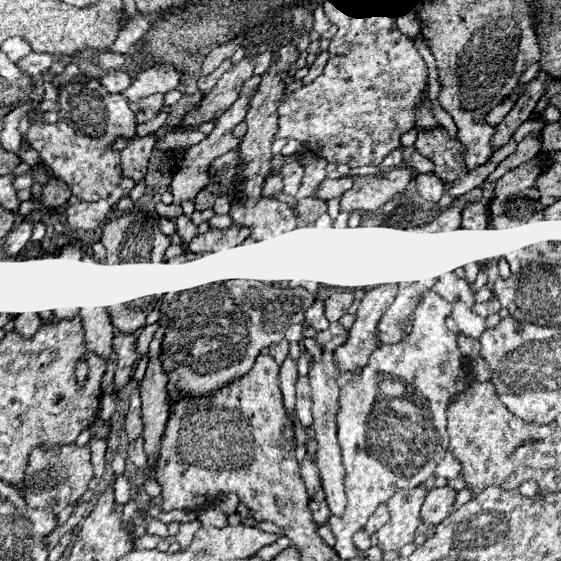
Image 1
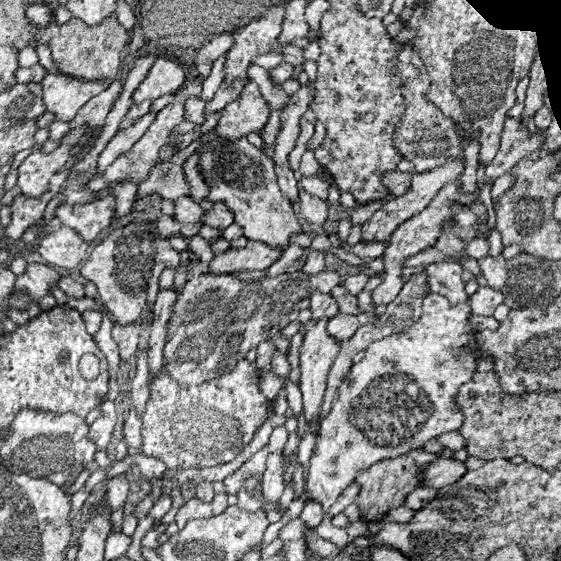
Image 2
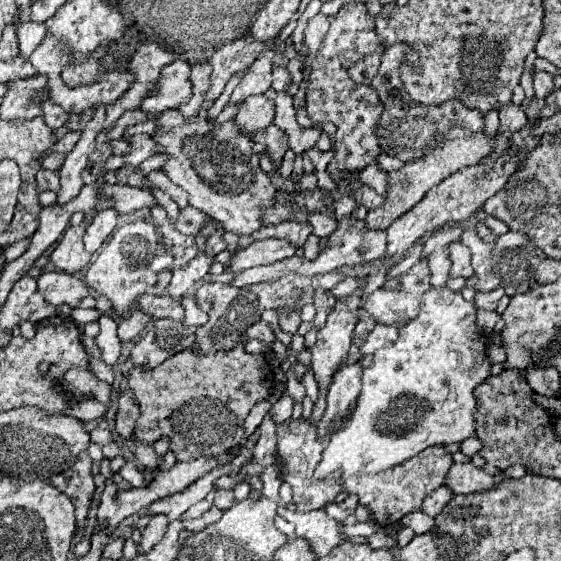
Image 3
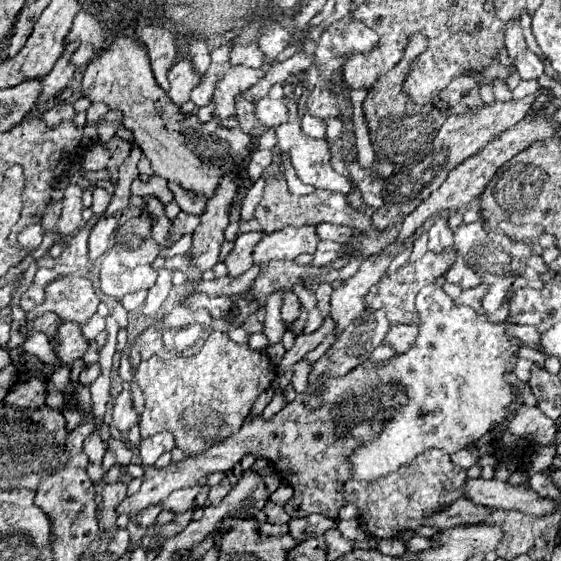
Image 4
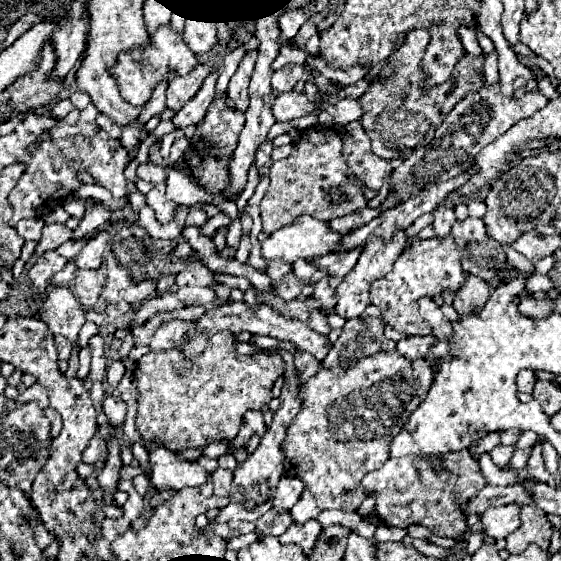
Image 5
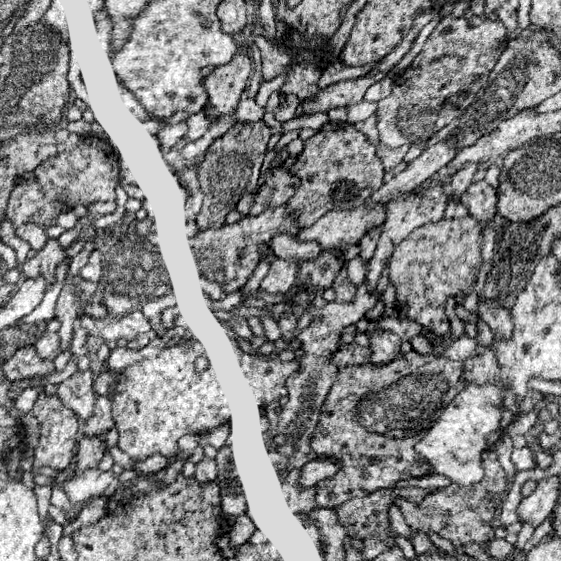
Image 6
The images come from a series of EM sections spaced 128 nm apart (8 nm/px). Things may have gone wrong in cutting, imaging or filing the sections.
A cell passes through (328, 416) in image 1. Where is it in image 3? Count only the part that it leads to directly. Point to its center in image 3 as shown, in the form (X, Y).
(334, 340)

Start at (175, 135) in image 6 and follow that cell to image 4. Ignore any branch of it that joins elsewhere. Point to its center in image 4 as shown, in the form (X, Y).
(156, 186)

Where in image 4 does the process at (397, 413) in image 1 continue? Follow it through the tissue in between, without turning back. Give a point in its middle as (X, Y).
(455, 386)

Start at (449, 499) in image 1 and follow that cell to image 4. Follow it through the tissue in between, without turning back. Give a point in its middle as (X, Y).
(491, 493)

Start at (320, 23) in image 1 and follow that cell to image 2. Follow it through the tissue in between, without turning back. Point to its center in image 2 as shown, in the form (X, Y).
(313, 14)

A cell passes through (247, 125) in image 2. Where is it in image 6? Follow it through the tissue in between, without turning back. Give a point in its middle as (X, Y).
(345, 93)

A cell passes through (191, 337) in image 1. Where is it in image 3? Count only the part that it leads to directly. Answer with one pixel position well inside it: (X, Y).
(233, 310)

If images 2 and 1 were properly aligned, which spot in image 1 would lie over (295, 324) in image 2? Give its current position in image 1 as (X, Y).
(299, 325)

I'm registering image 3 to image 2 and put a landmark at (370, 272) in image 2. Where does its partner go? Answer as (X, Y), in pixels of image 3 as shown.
(367, 276)

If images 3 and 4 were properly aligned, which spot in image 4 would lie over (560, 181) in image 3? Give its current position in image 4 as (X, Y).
(553, 174)

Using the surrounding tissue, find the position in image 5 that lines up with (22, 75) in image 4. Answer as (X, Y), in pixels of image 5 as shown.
(10, 74)

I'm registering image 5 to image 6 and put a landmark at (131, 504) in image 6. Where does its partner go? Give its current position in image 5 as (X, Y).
(152, 499)

